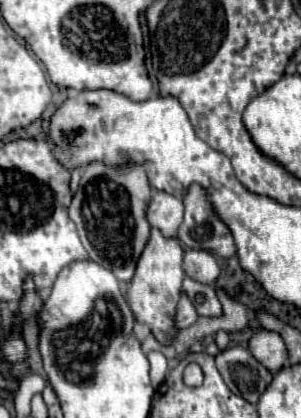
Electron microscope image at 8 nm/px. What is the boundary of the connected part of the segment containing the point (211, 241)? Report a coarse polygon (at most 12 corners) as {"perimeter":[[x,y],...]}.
{"perimeter":[[192,184],[178,240],[222,258],[236,252],[232,232],[206,188]]}

